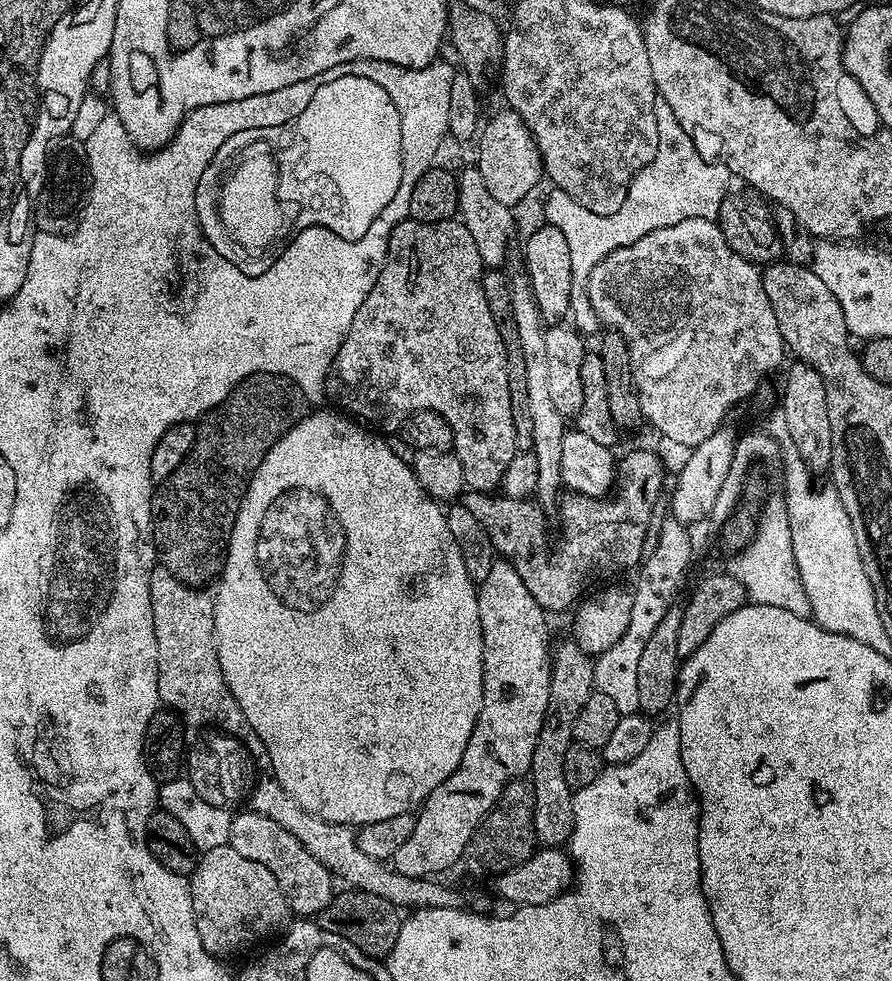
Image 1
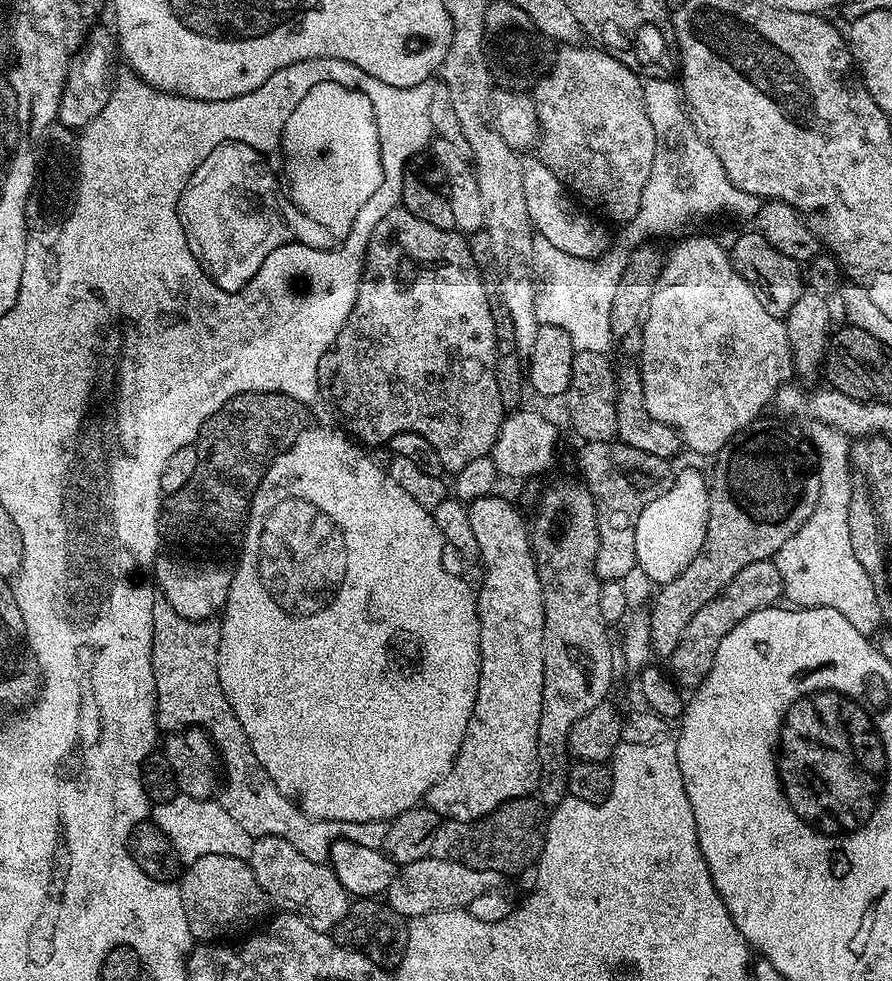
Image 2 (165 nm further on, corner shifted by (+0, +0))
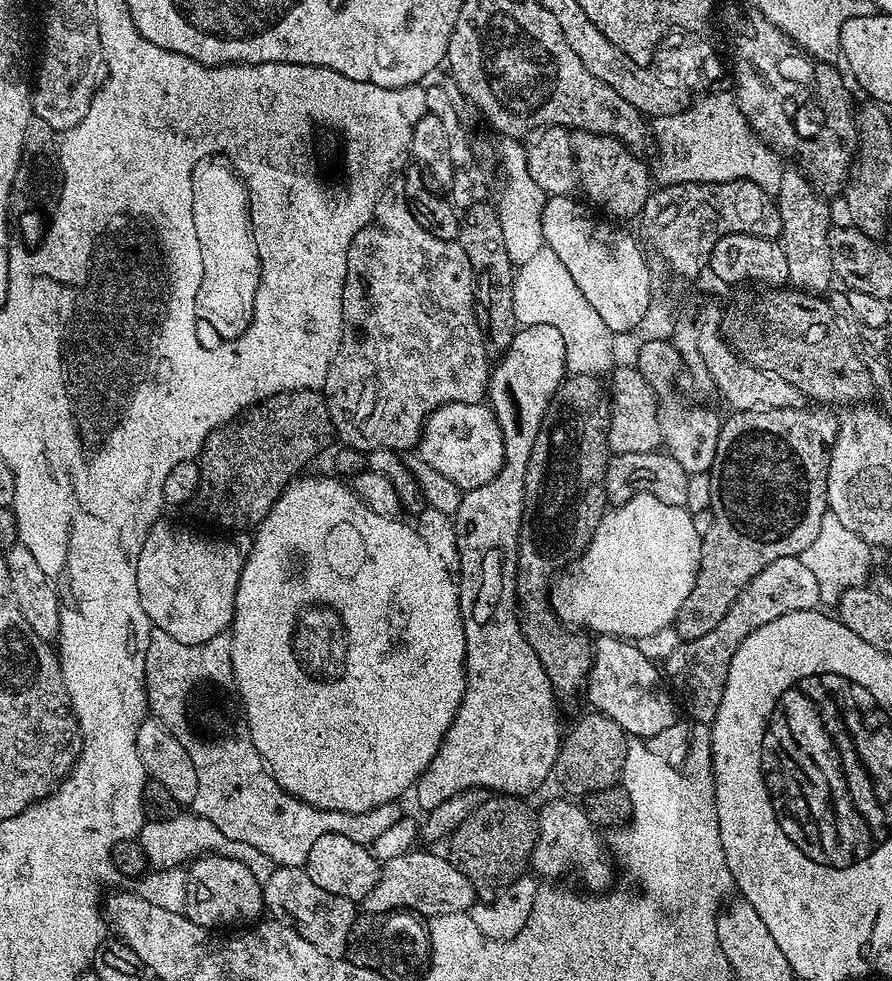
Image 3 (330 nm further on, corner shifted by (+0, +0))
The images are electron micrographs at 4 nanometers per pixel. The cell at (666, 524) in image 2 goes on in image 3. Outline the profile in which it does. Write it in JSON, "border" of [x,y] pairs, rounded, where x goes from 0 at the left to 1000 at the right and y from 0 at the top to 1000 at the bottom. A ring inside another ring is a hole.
{"border":[[[715,504],[711,508],[706,508],[706,512],[689,515],[685,520],[678,521],[649,571],[645,572],[643,577],[629,582],[622,588],[617,600],[619,623],[623,625],[628,635],[633,638],[640,638],[646,642],[658,642],[660,645],[668,644],[667,646],[673,648],[693,648],[696,652],[710,654],[716,654],[720,650],[738,646],[738,642],[743,640],[754,639],[760,622],[765,620],[765,614],[769,614],[769,609],[772,608],[774,601],[778,601],[778,589],[785,580],[787,543],[780,539],[776,528],[777,525],[771,521],[770,517],[760,514],[748,514],[738,508],[733,508],[733,504]]]}

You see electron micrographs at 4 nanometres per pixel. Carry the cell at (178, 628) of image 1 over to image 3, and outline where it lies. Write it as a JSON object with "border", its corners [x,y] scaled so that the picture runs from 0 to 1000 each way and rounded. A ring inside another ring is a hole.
{"border":[[[172,640],[168,646],[168,659],[164,663],[164,695],[161,696],[161,701],[169,704],[170,716],[174,719],[175,726],[179,726],[179,730],[184,730],[184,734],[188,734],[191,748],[195,748],[195,752],[200,752],[200,756],[204,756],[204,761],[207,762],[209,769],[213,769],[213,777],[217,777],[217,781],[222,785],[222,793],[224,794],[223,830],[237,833],[240,842],[244,842],[244,845],[249,846],[249,849],[253,850],[253,853],[260,854],[263,857],[276,858],[277,861],[294,866],[294,871],[298,875],[305,876],[311,883],[315,885],[320,885],[321,883],[340,885],[348,871],[348,862],[352,862],[352,858],[357,858],[357,854],[361,854],[361,850],[370,850],[371,848],[388,850],[388,854],[397,854],[397,858],[409,862],[416,861],[433,846],[443,844],[451,833],[451,828],[444,825],[445,821],[443,819],[429,820],[414,828],[376,828],[374,826],[361,826],[360,824],[348,822],[334,813],[330,813],[324,807],[316,805],[316,801],[312,801],[309,794],[300,789],[300,784],[296,781],[296,775],[289,769],[289,765],[280,752],[278,736],[274,733],[271,719],[265,704],[265,692],[262,691],[262,679],[260,678],[260,649],[256,644],[250,644],[240,650],[235,650],[235,654],[231,654],[230,656],[205,656],[195,650],[191,650],[191,646],[186,646],[186,642]]]}

